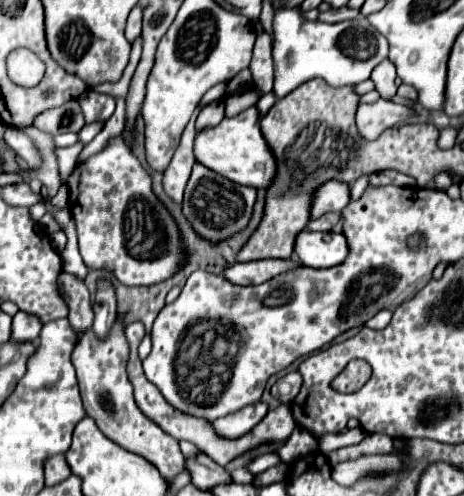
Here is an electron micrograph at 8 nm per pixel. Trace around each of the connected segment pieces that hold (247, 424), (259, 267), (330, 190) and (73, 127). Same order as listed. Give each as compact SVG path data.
M260 401L256 405L248 405L248 407L240 409L240 411L232 413L232 415L220 417L212 425L214 425L214 431L218 435L236 439L236 437L246 435L250 429L254 429L254 425L258 425L258 421L262 421L266 411L268 411L268 405L264 401Z
M258 259L248 263L234 263L224 271L224 277L228 281L234 281L236 285L258 285L270 281L278 273L286 273L298 267L302 267L302 263L294 259L270 259L270 261Z
M328 179L312 195L310 219L318 219L328 211L342 211L348 203L350 203L350 185L346 185L346 181Z
M76 99L68 101L66 105L46 109L40 117L34 119L34 127L38 127L44 133L60 135L60 133L78 133L84 127L84 117L80 111L80 105Z

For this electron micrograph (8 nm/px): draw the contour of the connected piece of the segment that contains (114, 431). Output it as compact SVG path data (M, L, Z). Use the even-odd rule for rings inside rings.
M116 321L106 341L96 339L92 331L84 333L84 337L78 341L72 353L72 363L78 373L84 409L92 419L96 419L98 427L108 439L148 459L152 465L158 467L162 477L174 479L178 473L186 469L186 459L180 451L178 441L172 435L164 433L154 421L150 421L134 403L132 385L126 377L126 361L128 361L128 341L124 337L124 327L120 325L120 321Z

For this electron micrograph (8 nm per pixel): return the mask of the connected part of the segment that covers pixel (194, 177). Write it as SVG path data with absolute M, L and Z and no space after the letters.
M194 163L190 181L184 191L182 213L186 215L198 237L202 237L212 245L218 245L248 227L252 219L254 203L256 203L256 189L236 185L230 179L214 173L212 169L206 169L202 163Z

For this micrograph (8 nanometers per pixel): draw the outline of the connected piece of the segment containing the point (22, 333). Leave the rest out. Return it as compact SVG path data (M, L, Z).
M18 311L14 315L14 323L12 323L12 339L14 341L34 341L40 335L40 321L38 317L26 313L26 311Z

